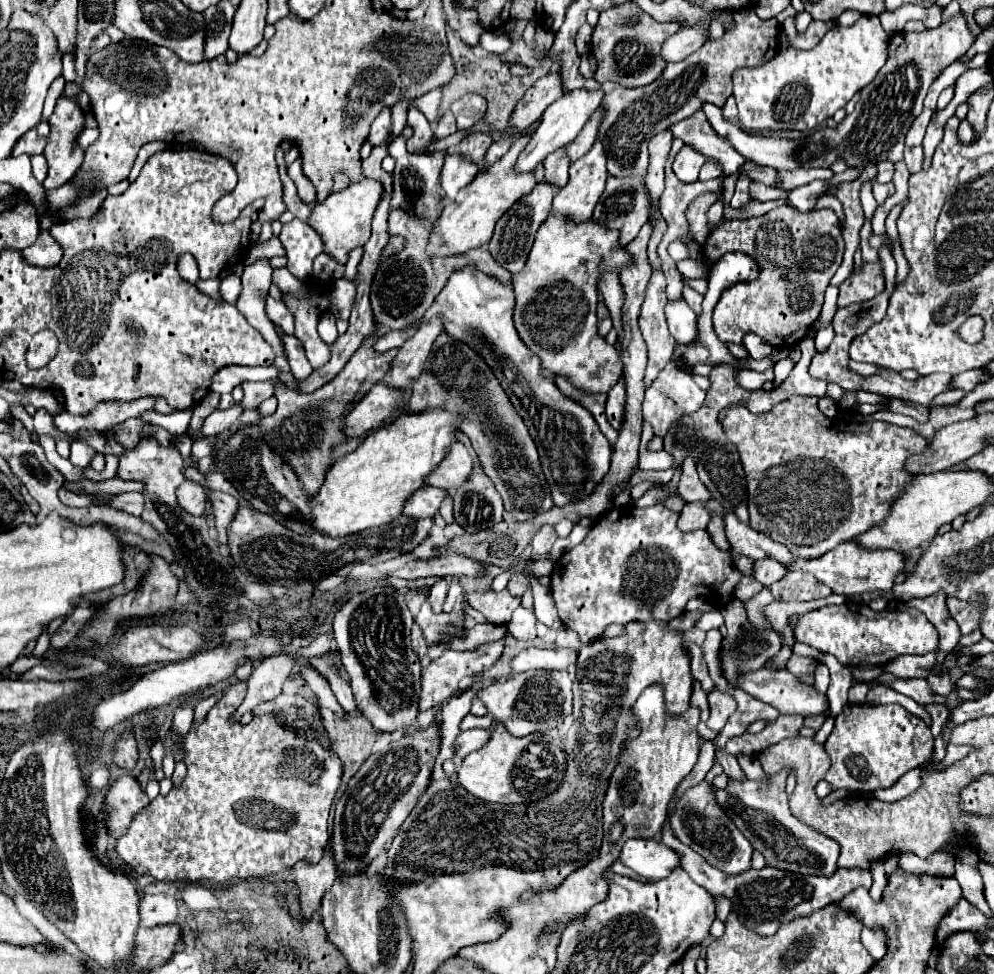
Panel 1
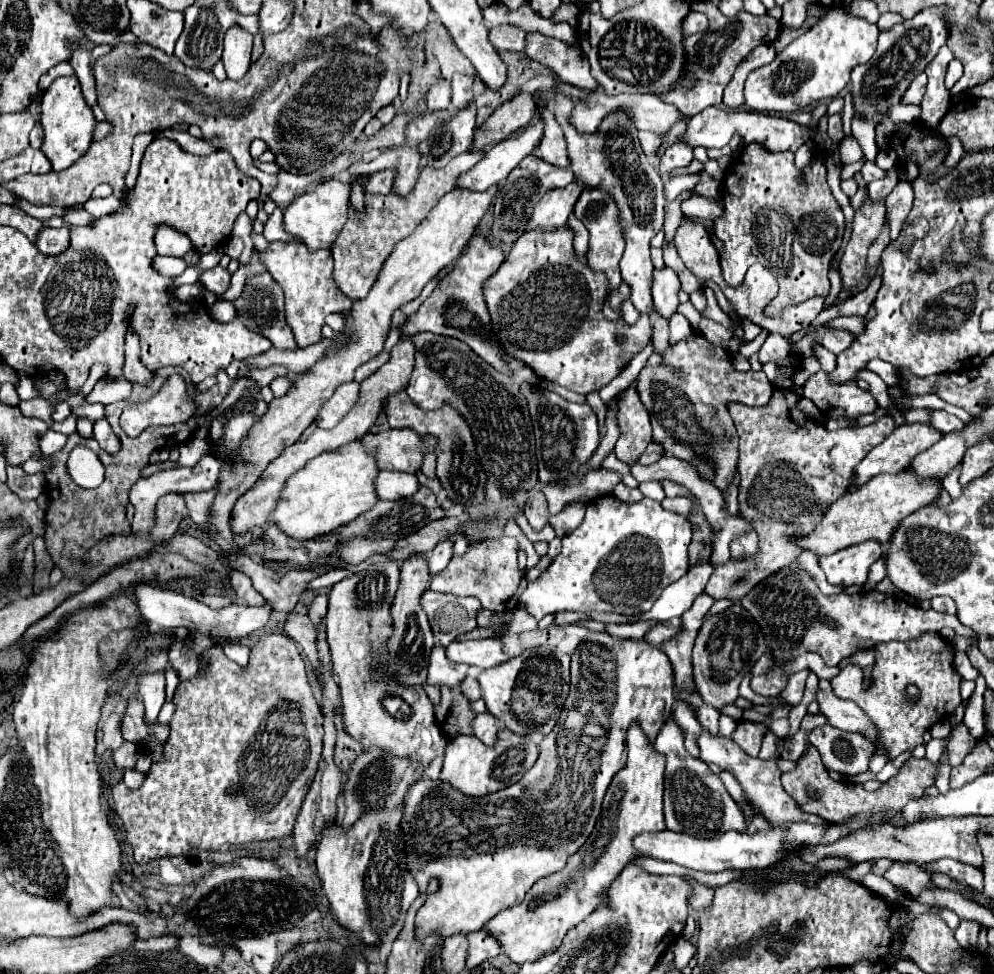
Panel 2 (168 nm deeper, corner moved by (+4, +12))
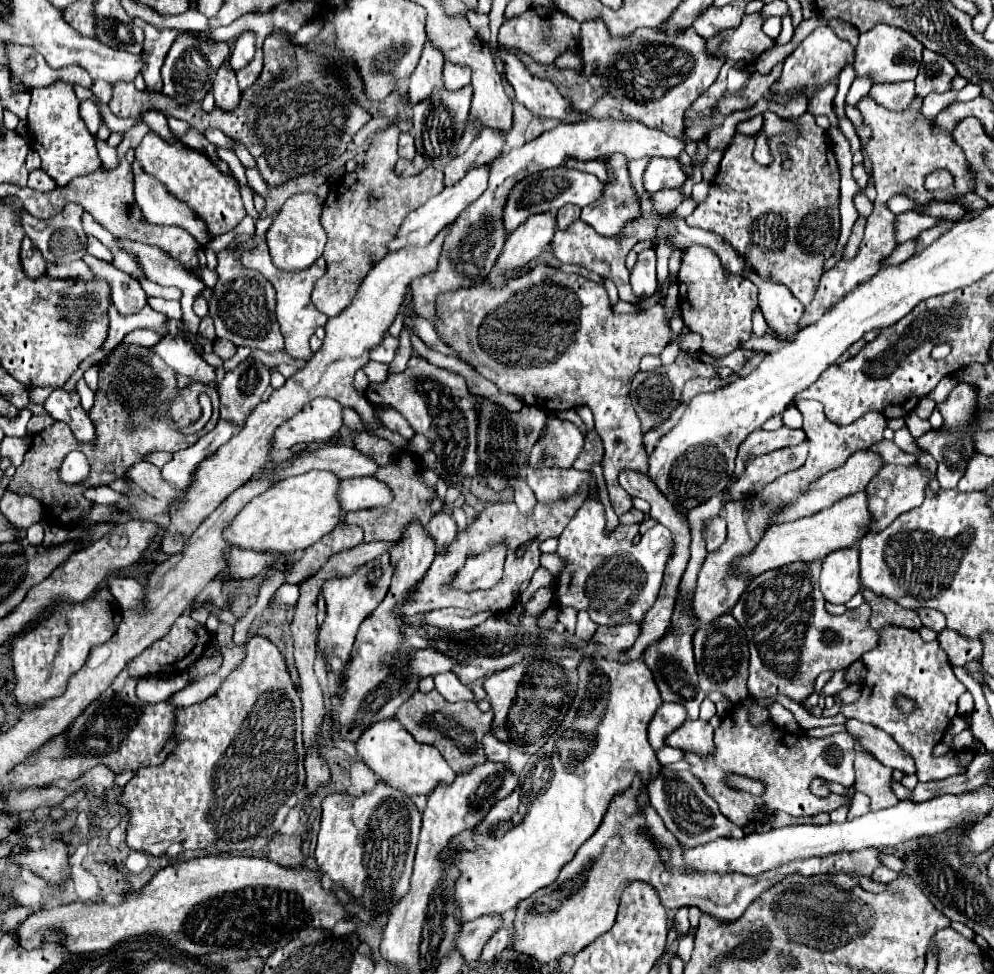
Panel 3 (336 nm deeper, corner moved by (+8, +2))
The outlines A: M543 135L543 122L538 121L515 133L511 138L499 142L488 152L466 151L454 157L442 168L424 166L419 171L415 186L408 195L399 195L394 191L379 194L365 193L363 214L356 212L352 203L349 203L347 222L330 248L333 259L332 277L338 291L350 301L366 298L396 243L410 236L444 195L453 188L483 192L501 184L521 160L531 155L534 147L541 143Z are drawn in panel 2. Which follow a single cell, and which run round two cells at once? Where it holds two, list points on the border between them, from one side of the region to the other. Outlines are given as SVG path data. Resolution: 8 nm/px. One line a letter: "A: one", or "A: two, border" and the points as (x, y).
A: two, border (484, 153), (472, 167), (465, 170), (454, 181), (453, 187)

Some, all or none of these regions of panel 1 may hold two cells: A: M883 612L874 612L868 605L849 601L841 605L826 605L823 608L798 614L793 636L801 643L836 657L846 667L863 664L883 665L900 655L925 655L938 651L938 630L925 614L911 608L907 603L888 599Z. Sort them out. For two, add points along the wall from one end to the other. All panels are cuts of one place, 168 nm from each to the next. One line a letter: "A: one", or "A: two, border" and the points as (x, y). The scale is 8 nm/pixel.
A: one

